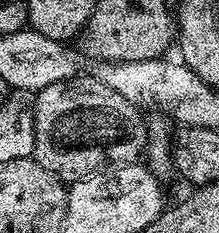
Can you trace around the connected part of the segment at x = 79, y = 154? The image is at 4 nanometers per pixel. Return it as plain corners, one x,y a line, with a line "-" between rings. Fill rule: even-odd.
81,74
72,80
55,82
42,88
35,96
35,146
32,159
62,182
82,180
110,166
138,163
147,143
147,124
144,119
141,121
137,113
140,112
138,105
127,102
123,94
115,94
111,86
89,76

